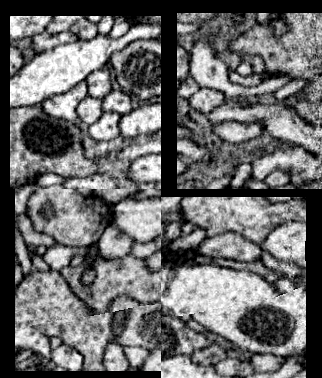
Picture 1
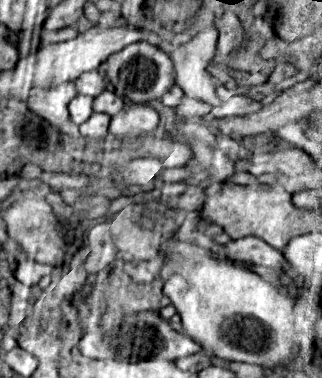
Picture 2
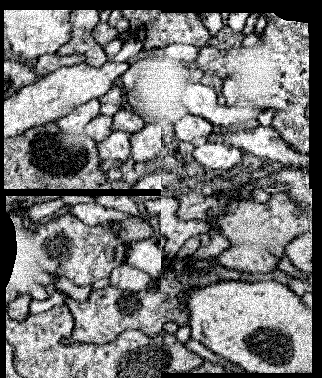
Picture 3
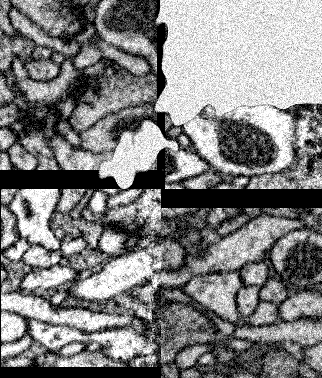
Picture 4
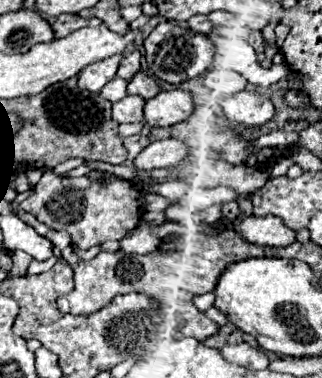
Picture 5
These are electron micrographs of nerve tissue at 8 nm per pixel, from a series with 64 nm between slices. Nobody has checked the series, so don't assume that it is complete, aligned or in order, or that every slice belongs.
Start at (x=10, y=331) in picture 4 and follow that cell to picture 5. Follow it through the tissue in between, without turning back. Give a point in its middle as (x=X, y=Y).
(x=161, y=154)

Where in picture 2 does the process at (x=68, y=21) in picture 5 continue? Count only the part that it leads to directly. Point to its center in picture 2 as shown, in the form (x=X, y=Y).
(x=67, y=34)

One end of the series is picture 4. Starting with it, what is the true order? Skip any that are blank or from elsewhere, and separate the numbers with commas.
4, 2, 1, 3, 5

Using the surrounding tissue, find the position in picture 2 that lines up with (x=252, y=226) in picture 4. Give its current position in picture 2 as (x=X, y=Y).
(x=88, y=35)

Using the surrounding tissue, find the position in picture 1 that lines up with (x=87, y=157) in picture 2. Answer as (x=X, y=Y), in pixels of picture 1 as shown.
(x=99, y=158)

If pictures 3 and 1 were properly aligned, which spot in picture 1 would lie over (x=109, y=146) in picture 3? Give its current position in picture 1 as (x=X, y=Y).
(x=100, y=128)

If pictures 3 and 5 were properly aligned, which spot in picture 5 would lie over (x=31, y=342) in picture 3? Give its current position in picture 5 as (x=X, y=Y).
(x=29, y=301)

